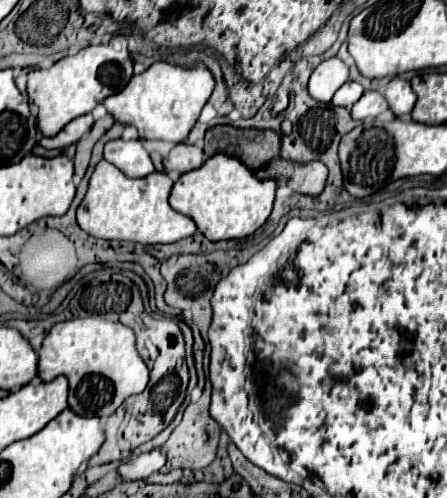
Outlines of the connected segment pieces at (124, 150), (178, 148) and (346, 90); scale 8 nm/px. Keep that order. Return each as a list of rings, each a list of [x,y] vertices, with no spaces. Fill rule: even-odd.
[[[113,139],[105,143],[105,159],[121,169],[127,177],[147,177],[155,171],[147,149],[139,139]]]
[[[177,143],[171,147],[169,155],[163,159],[165,173],[168,173],[172,181],[175,182],[183,173],[199,169],[203,165],[203,149],[199,145],[187,145],[187,143]]]
[[[347,81],[337,89],[337,93],[333,95],[331,103],[337,105],[337,107],[351,109],[359,101],[361,95],[363,95],[363,87],[359,83],[355,83],[355,81]]]

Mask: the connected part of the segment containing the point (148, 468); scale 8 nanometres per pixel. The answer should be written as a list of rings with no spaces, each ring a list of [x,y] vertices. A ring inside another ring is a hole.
[[[155,449],[151,453],[143,453],[143,455],[135,457],[129,463],[121,463],[117,467],[117,473],[121,475],[123,481],[139,481],[139,479],[145,479],[145,477],[157,473],[165,465],[165,461],[167,461],[165,455],[159,449]]]

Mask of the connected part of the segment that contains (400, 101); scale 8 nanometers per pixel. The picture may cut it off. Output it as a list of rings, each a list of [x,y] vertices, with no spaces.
[[[395,77],[395,79],[389,81],[389,85],[387,85],[387,89],[385,89],[383,95],[385,95],[391,111],[395,113],[395,117],[409,115],[409,111],[413,109],[413,103],[417,101],[415,93],[411,91],[409,81],[399,79],[399,77]]]

